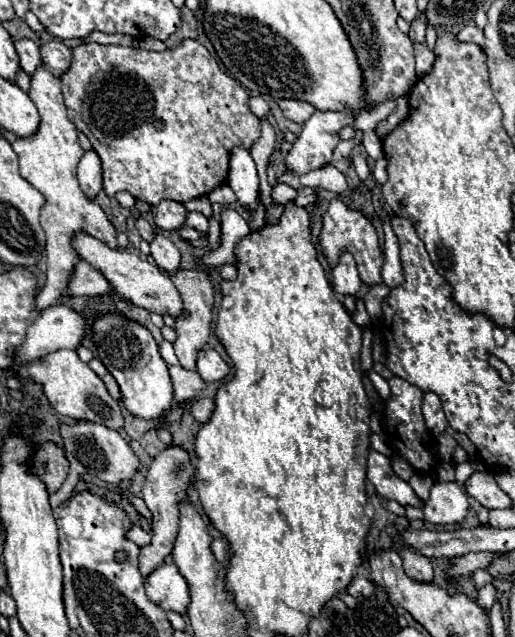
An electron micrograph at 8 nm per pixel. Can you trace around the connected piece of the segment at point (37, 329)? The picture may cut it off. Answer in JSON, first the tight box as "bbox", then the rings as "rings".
{"bbox":[16,306,86,362],"rings":[[[50,306],[40,312],[34,324],[26,332],[24,344],[16,350],[16,362],[32,362],[60,348],[78,348],[82,338],[86,336],[86,314],[76,312],[70,306]]]}

